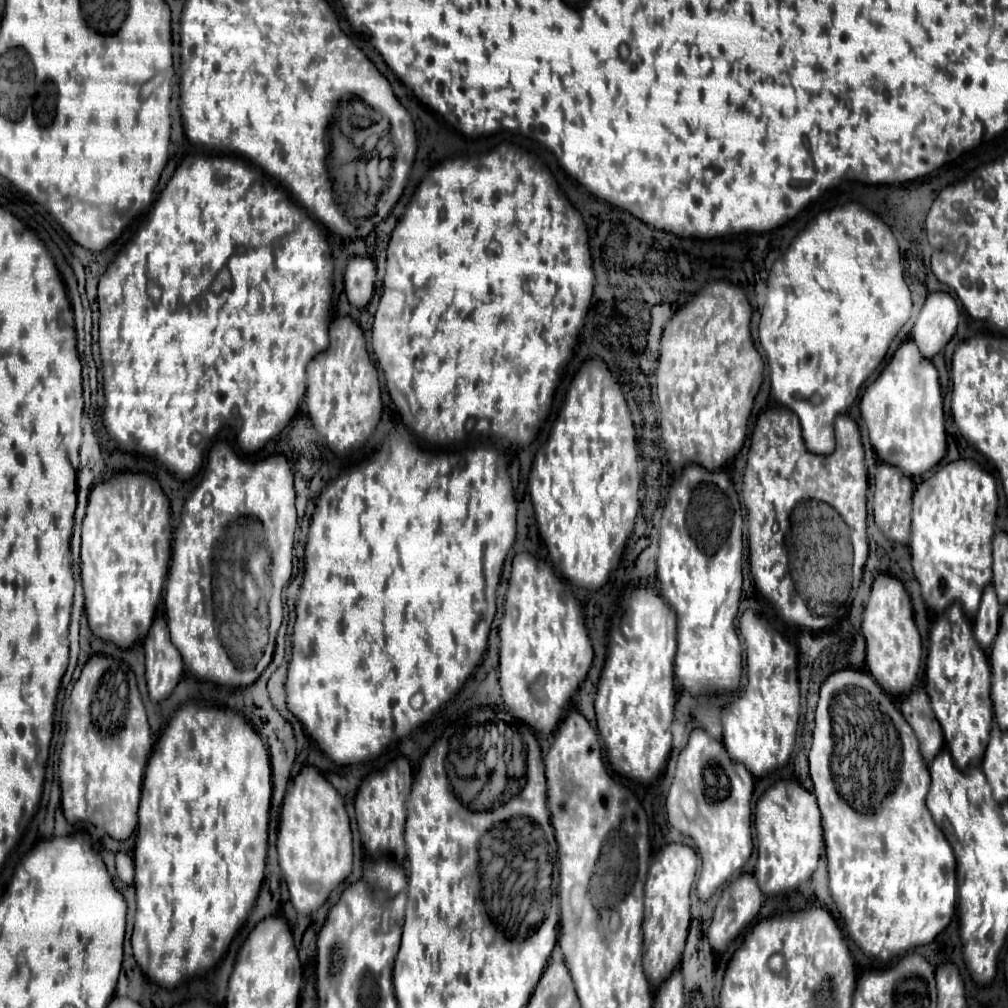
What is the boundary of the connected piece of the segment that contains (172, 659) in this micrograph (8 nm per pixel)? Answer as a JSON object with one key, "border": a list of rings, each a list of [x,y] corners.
{"border":[[[156,615],[148,635],[144,637],[146,681],[152,701],[166,699],[184,673],[180,653],[170,641],[170,631],[164,615]]]}

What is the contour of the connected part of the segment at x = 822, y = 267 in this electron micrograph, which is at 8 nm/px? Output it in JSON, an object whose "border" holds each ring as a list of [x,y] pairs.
{"border":[[[848,201],[842,207],[834,207],[830,211],[822,211],[814,221],[810,221],[804,231],[790,243],[790,247],[786,249],[782,259],[776,259],[770,275],[768,275],[768,295],[766,295],[766,303],[762,309],[762,317],[760,317],[760,325],[758,325],[758,337],[760,343],[768,355],[768,365],[770,365],[770,385],[772,385],[772,399],[784,407],[788,407],[790,411],[794,411],[800,419],[802,425],[802,435],[804,441],[808,443],[808,451],[816,451],[816,455],[826,455],[828,451],[832,451],[834,447],[834,439],[832,439],[832,427],[834,427],[834,417],[840,413],[846,413],[848,407],[856,401],[860,387],[864,385],[864,381],[878,369],[878,365],[882,363],[890,341],[894,339],[894,335],[902,329],[902,325],[910,319],[912,313],[912,295],[910,289],[906,285],[904,279],[904,267],[902,267],[902,259],[900,259],[900,249],[896,243],[896,237],[892,233],[892,229],[872,211],[868,211],[866,207],[862,207],[856,201]]]}

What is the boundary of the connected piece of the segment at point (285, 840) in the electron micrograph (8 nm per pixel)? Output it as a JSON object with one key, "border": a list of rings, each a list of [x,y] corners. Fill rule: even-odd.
{"border":[[[306,765],[286,791],[278,829],[278,861],[290,889],[290,901],[304,915],[316,911],[352,871],[352,831],[344,801],[312,765]]]}

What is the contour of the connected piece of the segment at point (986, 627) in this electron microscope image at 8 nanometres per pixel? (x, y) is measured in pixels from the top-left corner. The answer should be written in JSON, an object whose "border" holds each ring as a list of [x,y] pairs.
{"border":[[[988,585],[982,593],[982,601],[980,601],[980,609],[974,617],[974,635],[978,639],[978,643],[988,651],[994,635],[998,631],[998,623],[1000,623],[1000,603],[998,603],[998,595],[994,591],[994,585]]]}

